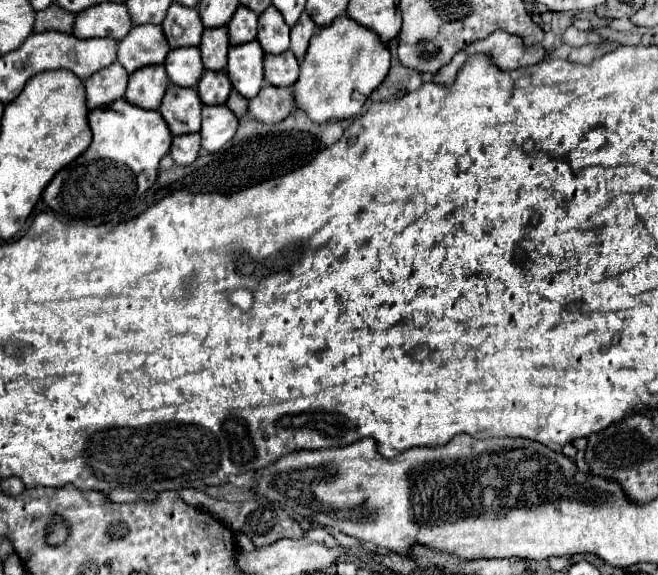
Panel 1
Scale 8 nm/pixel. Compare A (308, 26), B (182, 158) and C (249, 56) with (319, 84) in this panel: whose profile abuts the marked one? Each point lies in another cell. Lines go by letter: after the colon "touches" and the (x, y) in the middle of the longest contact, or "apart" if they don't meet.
A: touches (308, 45)
B: apart
C: apart

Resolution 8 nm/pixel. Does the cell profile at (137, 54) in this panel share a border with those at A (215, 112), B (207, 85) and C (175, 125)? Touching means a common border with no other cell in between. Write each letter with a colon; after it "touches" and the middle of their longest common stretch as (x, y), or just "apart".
A: apart
B: apart
C: apart

